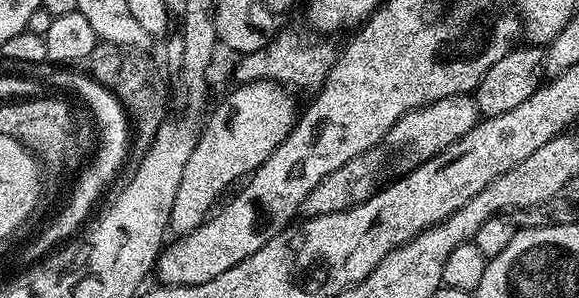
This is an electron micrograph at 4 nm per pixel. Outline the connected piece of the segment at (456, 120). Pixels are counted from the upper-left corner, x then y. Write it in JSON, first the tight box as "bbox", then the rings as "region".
{"bbox":[301,93,479,217],"region":[[[457,93],[448,99],[436,99],[436,103],[428,103],[422,109],[408,111],[390,128],[386,140],[379,148],[362,153],[323,179],[308,195],[308,199],[302,204],[301,212],[306,217],[315,217],[344,211],[364,203],[380,188],[378,180],[386,169],[386,153],[398,157],[398,165],[402,171],[415,169],[438,153],[444,152],[464,135],[468,135],[468,131],[472,131],[472,127],[476,127],[479,120],[478,105],[469,93]]]}

